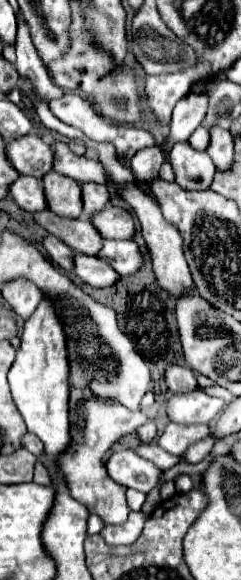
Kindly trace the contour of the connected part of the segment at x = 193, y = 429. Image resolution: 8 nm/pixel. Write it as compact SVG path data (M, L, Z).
M170 423L164 433L158 437L158 445L174 455L184 455L186 449L210 435L208 425L176 425Z

